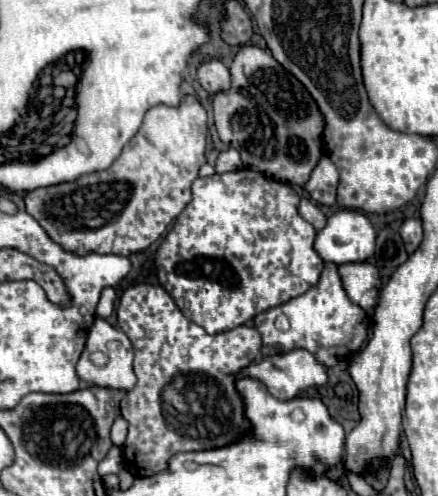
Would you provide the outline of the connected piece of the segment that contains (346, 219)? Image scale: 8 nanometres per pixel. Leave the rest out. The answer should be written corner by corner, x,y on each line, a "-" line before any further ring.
340,210
316,232
314,250
324,262
366,262
374,254
374,240
376,232
362,212

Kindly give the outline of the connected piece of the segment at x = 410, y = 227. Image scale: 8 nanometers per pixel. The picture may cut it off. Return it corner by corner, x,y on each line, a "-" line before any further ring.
416,218
404,220
402,226
400,226
400,236
404,240
406,252
412,254
420,246
420,242
422,242
422,222
416,220

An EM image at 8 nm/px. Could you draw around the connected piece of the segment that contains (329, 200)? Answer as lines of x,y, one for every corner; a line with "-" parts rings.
322,156
316,168
310,174
304,190
310,194
312,200
324,206
332,206
336,202
336,188
338,188
338,170
328,156

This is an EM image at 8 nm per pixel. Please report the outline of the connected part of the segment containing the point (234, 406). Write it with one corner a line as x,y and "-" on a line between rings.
150,282
132,284
122,292
116,318
118,328
132,342
134,372
138,376
136,386
128,390
124,400
120,402
120,412
130,422
128,438
122,446
122,458
124,468
132,476
152,476
164,470
168,466
168,458
176,452
226,446
248,432
250,422
244,418
244,404
240,394
236,392
234,382
238,372
252,362
252,354
254,358
260,354
262,336
256,328
242,324
228,332
210,336
202,326
196,326
180,312
180,308
172,302
170,294
162,286

